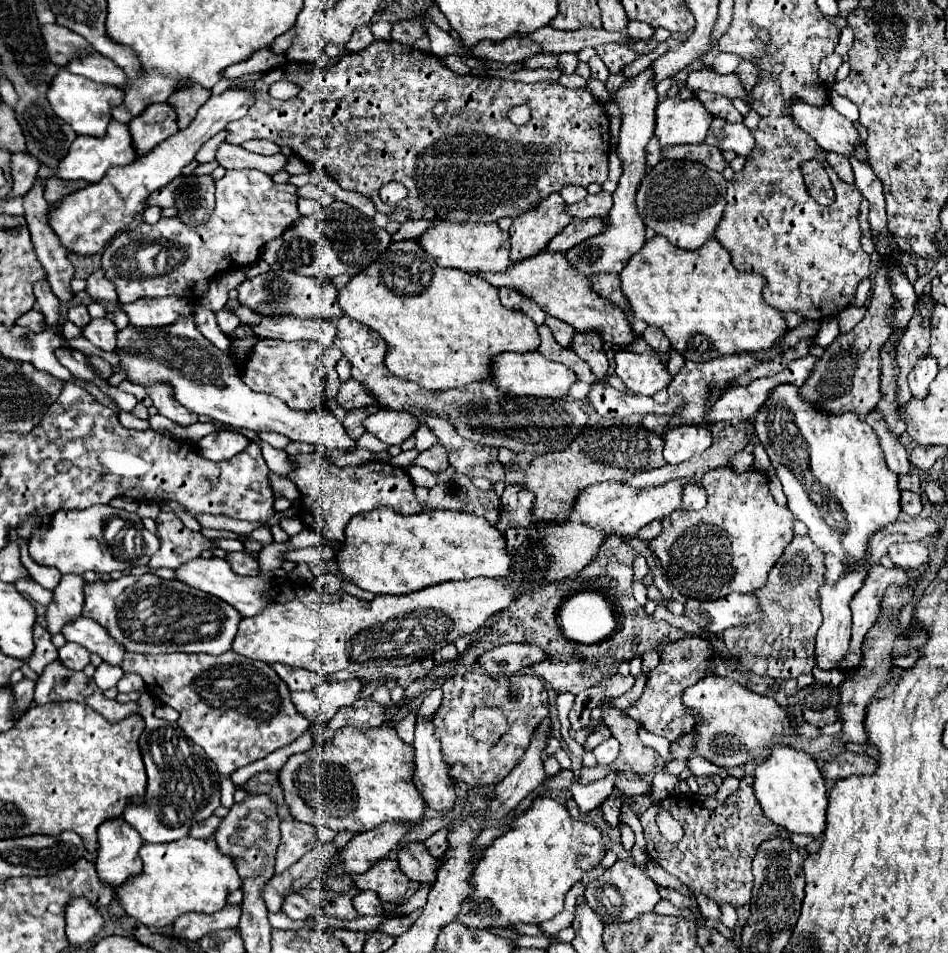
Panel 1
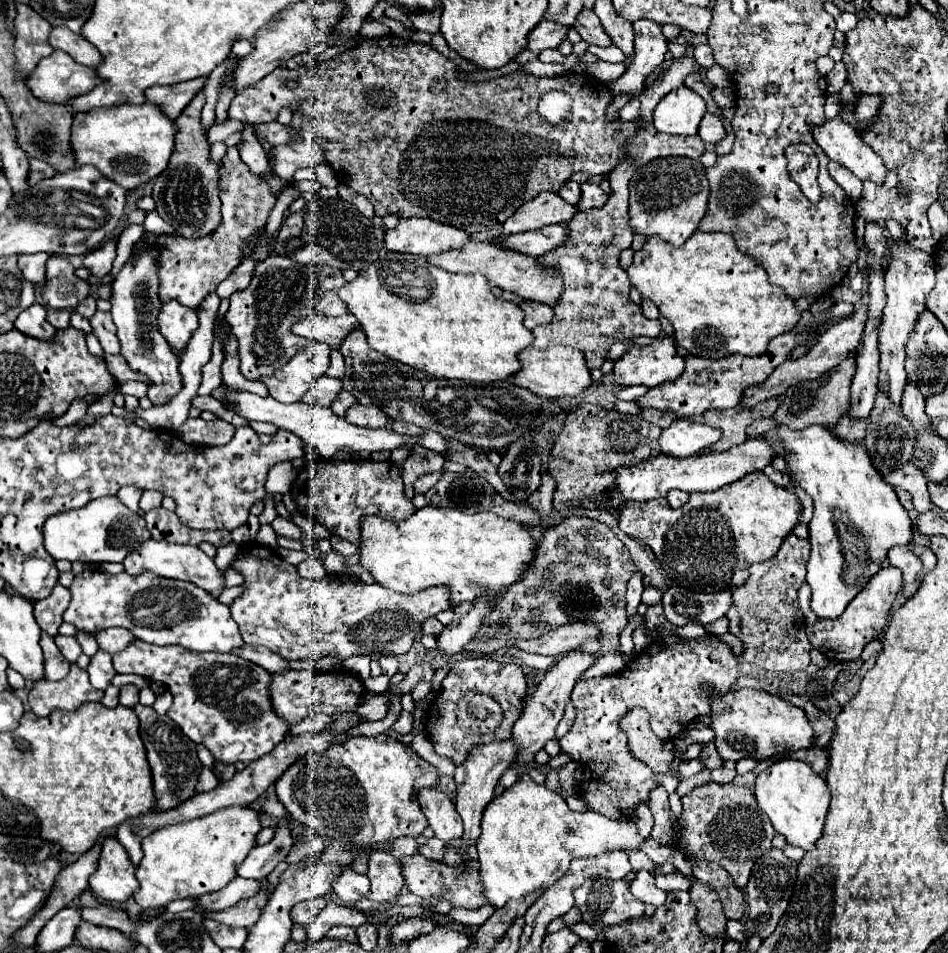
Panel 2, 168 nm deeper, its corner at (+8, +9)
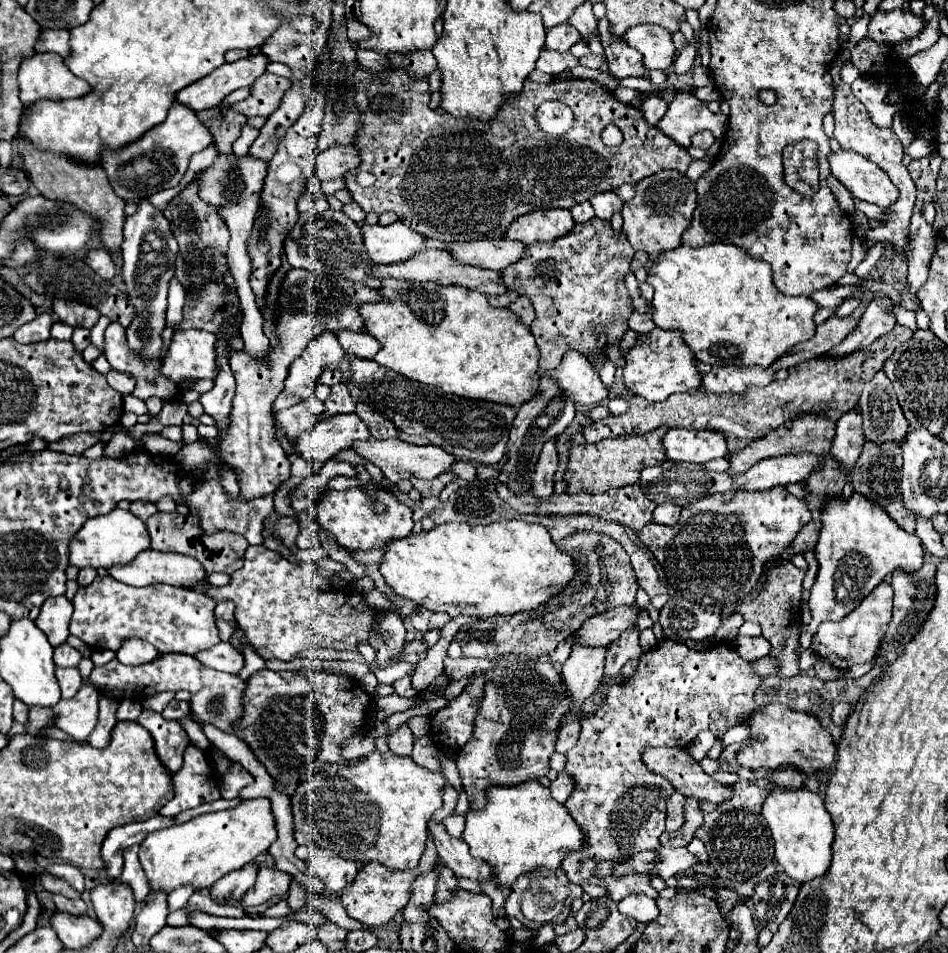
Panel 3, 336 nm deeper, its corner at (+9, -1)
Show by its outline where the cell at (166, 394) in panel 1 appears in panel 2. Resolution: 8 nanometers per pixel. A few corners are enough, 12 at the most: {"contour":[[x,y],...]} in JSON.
{"contour":[[141,239],[113,281],[121,355],[165,405],[183,383],[157,329],[157,253]]}

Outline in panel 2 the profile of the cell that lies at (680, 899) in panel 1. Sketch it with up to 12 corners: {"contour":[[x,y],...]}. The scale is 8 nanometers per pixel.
{"contour":[[639,871],[631,893],[655,907],[663,905],[665,891],[655,887],[649,871]]}

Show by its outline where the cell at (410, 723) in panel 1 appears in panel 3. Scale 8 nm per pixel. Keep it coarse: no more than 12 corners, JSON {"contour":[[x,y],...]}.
{"contour":[[406,725],[386,739],[392,753],[410,755],[414,735]]}

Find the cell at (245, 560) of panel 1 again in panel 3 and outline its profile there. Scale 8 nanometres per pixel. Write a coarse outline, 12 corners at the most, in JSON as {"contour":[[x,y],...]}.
{"contour":[[230,599],[216,603],[216,615],[232,621],[234,603]]}

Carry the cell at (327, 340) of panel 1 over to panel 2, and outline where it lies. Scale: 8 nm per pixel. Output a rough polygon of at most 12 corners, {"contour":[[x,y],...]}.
{"contour":[[353,313],[309,315],[293,333],[339,347],[361,329]]}

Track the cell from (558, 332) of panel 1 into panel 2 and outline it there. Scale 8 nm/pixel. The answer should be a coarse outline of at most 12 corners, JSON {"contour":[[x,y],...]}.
{"contour":[[523,301],[527,329],[547,325],[553,319],[553,309],[535,301]]}

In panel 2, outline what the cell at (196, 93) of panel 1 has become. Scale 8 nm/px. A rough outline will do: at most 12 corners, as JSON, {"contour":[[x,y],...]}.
{"contour":[[203,93],[177,117],[181,141],[153,183],[157,213],[189,239],[221,223],[219,165]]}

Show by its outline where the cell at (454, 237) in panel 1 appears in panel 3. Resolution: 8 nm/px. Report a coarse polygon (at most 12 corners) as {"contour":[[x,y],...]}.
{"contour":[[396,221],[366,225],[364,247],[376,265],[404,263],[426,237]]}

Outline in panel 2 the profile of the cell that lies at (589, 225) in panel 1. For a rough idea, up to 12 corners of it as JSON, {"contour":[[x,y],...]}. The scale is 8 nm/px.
{"contour":[[565,223],[501,233],[505,249],[539,257],[565,241]]}

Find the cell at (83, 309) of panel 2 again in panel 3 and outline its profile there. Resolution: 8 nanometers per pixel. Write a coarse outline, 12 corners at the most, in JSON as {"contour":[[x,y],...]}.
{"contour":[[76,327],[72,343],[82,351],[90,345],[90,329]]}

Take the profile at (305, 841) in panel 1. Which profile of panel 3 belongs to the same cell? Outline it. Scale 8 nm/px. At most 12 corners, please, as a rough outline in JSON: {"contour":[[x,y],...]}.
{"contour":[[248,863],[236,869],[216,887],[212,895],[240,899],[254,883],[260,865]]}

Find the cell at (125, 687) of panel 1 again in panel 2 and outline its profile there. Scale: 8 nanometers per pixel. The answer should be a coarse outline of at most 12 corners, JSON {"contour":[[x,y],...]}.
{"contour":[[121,687],[119,703],[133,707],[139,703],[139,689]]}

